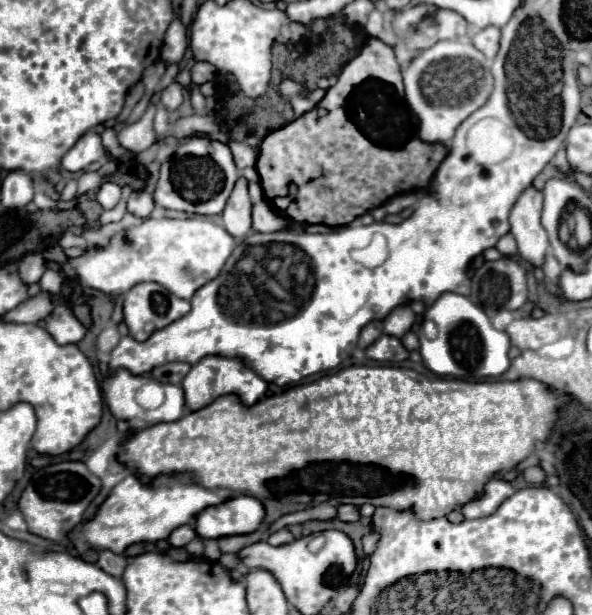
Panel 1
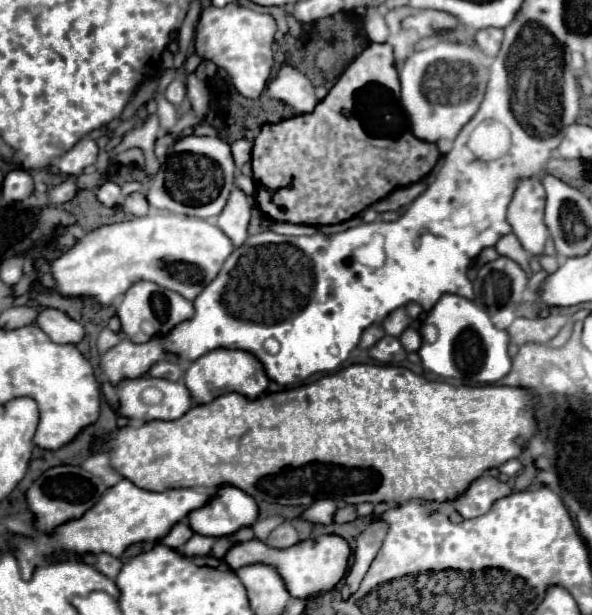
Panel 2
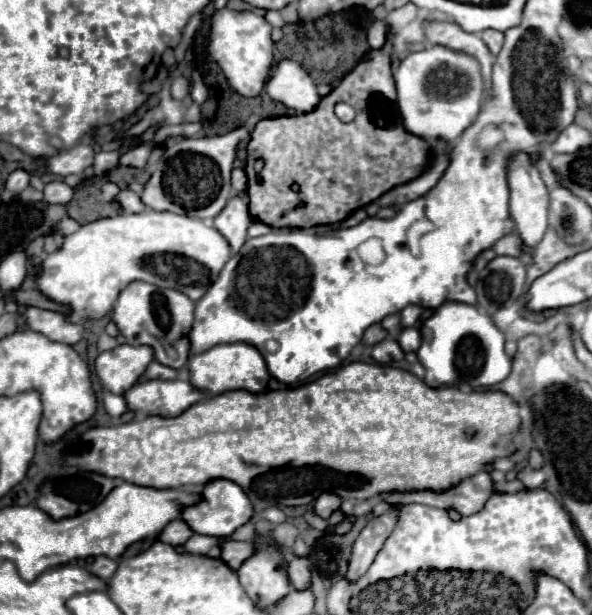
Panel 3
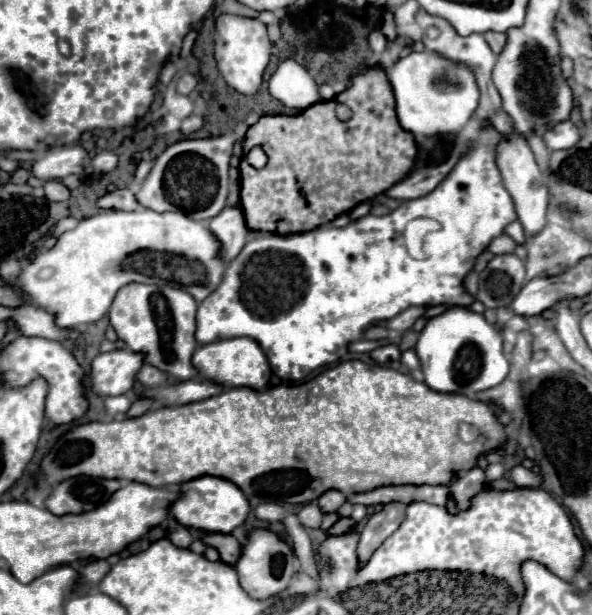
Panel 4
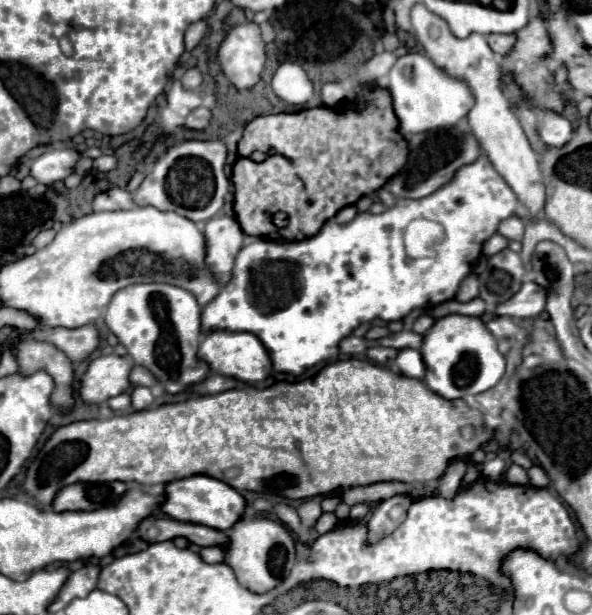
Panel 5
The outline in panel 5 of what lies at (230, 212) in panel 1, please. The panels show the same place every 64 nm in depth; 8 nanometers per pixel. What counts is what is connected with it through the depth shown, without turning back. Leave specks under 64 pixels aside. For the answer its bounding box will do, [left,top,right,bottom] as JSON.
[206,214,244,282]

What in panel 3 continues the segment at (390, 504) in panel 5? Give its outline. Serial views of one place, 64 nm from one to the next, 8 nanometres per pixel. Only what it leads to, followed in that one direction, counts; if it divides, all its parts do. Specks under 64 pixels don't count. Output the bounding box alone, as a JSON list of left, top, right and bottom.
[346,508,398,582]

